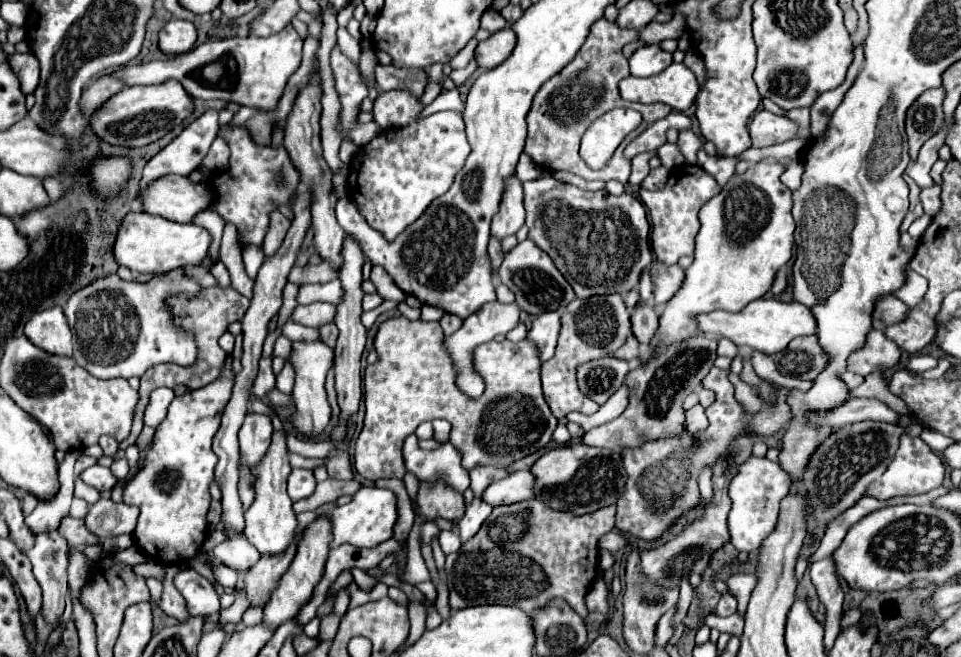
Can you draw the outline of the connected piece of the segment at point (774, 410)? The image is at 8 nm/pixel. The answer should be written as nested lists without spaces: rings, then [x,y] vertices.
[[[712,367],[708,373],[708,389],[716,393],[716,401],[706,409],[708,415],[708,429],[690,435],[680,437],[668,437],[658,441],[648,441],[638,449],[624,449],[622,461],[624,469],[628,473],[628,481],[624,487],[624,495],[618,499],[618,513],[616,513],[616,527],[632,537],[654,541],[662,537],[666,529],[672,527],[672,523],[684,515],[688,509],[700,503],[700,491],[698,491],[698,475],[702,465],[712,465],[718,455],[726,453],[728,445],[742,433],[754,431],[756,439],[770,437],[788,427],[790,421],[790,407],[786,405],[786,393],[788,389],[778,389],[778,401],[772,407],[764,407],[756,415],[748,415],[740,403],[734,399],[734,385],[728,379],[730,369],[718,369]]]

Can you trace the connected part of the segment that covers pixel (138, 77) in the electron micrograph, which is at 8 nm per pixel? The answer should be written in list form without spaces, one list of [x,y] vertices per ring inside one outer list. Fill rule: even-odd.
[[[286,25],[280,33],[270,37],[232,37],[220,41],[208,41],[196,49],[164,61],[148,61],[140,65],[126,65],[110,75],[118,75],[126,87],[132,85],[156,85],[166,79],[180,81],[194,99],[220,99],[226,103],[238,103],[244,107],[258,107],[272,111],[284,93],[290,75],[300,67],[302,39],[292,25]]]

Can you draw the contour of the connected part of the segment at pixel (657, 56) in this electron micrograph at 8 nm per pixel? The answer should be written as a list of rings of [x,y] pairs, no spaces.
[[[642,45],[630,57],[630,73],[636,77],[650,77],[664,71],[672,63],[672,53],[660,49],[660,45]]]

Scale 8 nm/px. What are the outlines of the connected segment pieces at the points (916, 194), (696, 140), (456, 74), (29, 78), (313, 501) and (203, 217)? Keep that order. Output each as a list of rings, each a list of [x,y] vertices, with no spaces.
[[[907,174],[903,175],[906,183],[908,183],[908,187],[910,190],[910,211],[908,211],[908,215],[904,217],[904,223],[902,223],[902,231],[906,231],[908,227],[910,227],[910,223],[916,219],[916,217],[920,217],[924,211],[922,211],[922,203],[920,203],[920,187],[910,179]]]
[[[684,129],[684,131],[680,131],[680,139],[678,139],[676,145],[678,145],[680,151],[684,153],[686,163],[688,163],[688,165],[696,165],[696,153],[698,153],[698,149],[702,147],[700,137],[698,137],[692,129]]]
[[[472,57],[472,61],[470,61],[464,69],[456,69],[456,71],[452,71],[452,73],[450,73],[450,79],[456,83],[456,87],[460,87],[460,85],[462,85],[462,83],[464,83],[476,69],[478,69],[478,63],[476,63],[476,59]]]
[[[34,53],[8,55],[8,63],[10,63],[10,67],[16,71],[16,75],[20,79],[22,93],[24,95],[32,93],[38,87],[38,77],[40,77],[40,65],[38,65],[38,59],[34,57]]]
[[[326,479],[322,483],[316,485],[316,491],[302,501],[294,503],[294,513],[302,513],[302,511],[314,511],[320,505],[328,503],[328,501],[336,501],[340,495],[350,495],[350,491],[356,491],[360,487],[360,483],[354,481],[336,481],[336,479]]]
[[[206,209],[206,211],[202,211],[202,213],[198,213],[198,215],[196,215],[194,223],[196,223],[196,225],[200,225],[200,227],[210,229],[210,233],[212,233],[212,245],[210,245],[210,253],[208,253],[208,257],[210,257],[210,259],[212,259],[212,257],[216,257],[216,255],[218,255],[218,249],[220,249],[222,227],[224,227],[222,217],[220,217],[216,211]]]

